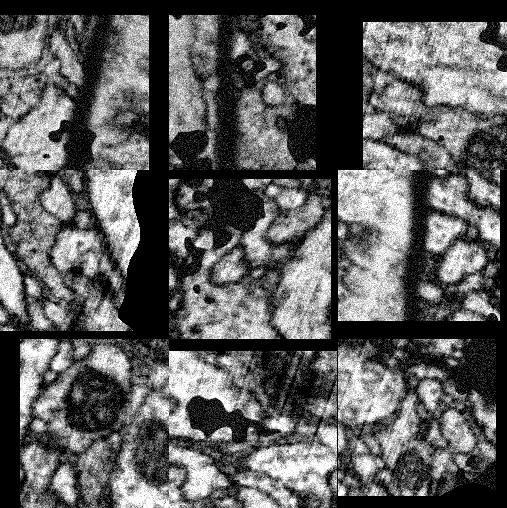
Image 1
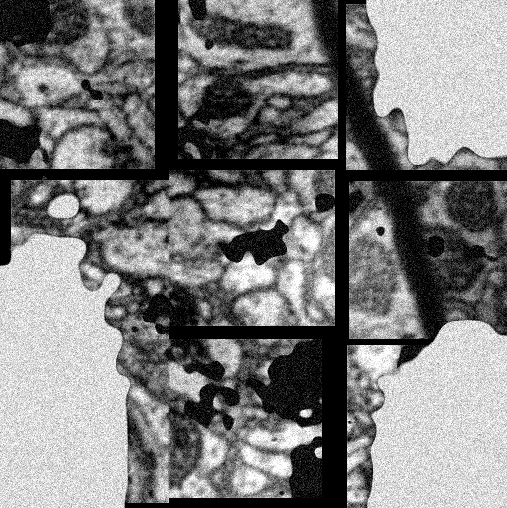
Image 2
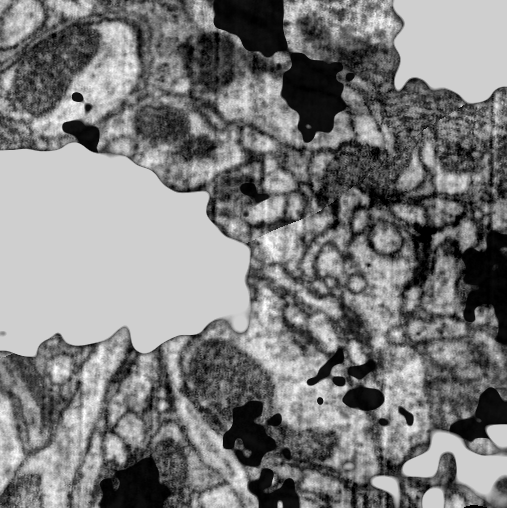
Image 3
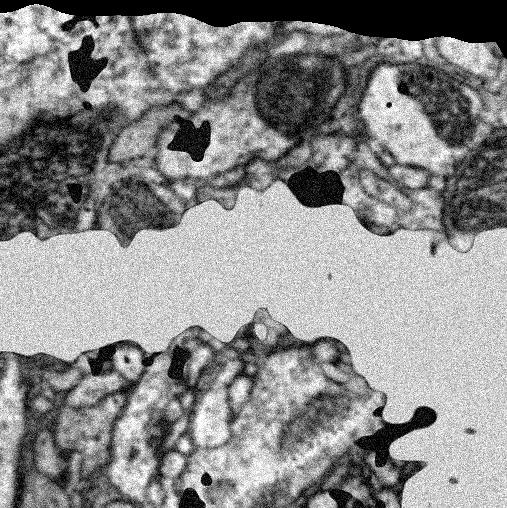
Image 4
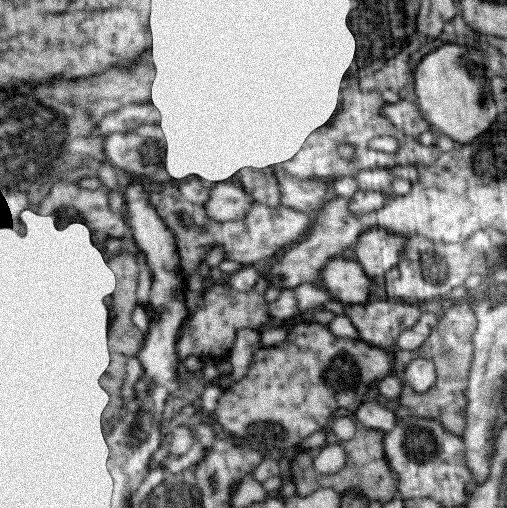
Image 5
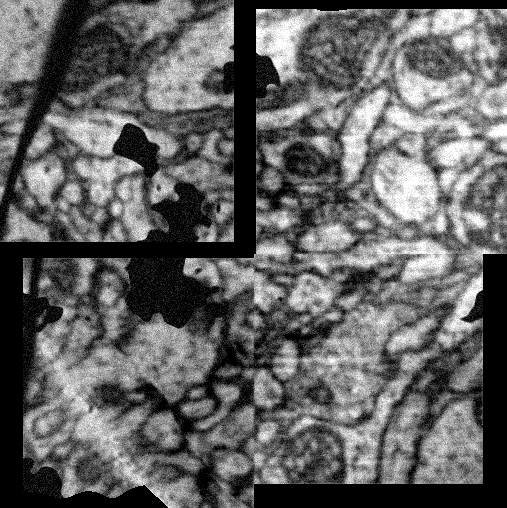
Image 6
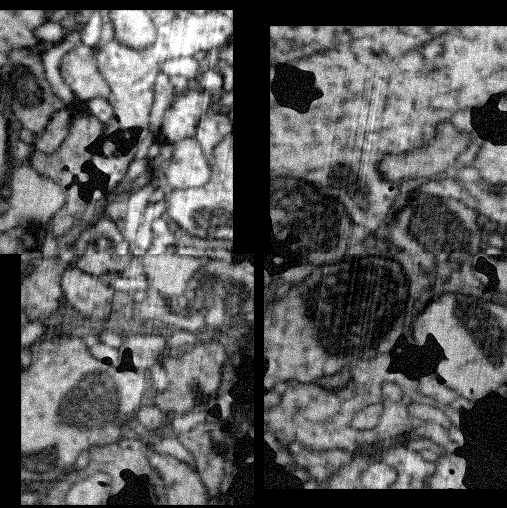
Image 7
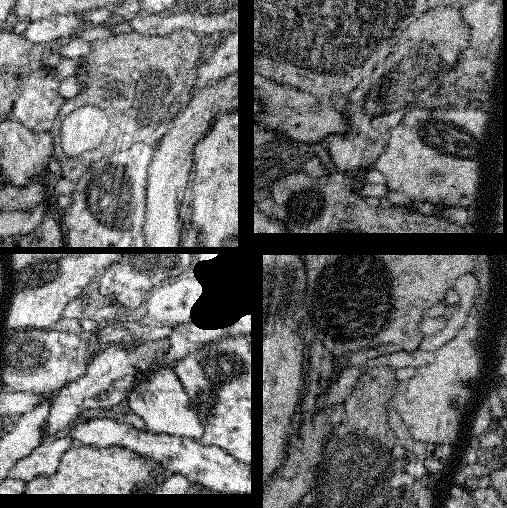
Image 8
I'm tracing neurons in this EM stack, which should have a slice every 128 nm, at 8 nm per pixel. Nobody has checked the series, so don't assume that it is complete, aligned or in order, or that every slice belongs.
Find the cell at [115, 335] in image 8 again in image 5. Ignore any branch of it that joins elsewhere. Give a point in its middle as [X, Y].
[498, 85]

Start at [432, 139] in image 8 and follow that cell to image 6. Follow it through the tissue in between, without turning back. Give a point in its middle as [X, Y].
[101, 175]

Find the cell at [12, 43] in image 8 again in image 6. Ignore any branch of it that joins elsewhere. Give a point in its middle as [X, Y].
[254, 287]

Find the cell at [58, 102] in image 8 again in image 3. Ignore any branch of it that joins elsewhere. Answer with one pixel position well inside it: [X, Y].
[132, 429]

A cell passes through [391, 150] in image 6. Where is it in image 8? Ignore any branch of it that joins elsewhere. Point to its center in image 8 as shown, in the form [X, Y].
[159, 399]

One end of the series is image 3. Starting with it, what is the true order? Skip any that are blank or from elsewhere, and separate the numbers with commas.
3, 4, 7, 5, 1, 6, 2, 8

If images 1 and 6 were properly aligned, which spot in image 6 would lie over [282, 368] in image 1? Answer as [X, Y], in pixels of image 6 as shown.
[108, 34]

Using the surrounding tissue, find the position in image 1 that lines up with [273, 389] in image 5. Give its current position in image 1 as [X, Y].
[358, 369]

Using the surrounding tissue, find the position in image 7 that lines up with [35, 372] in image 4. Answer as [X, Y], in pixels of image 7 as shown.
[12, 114]

